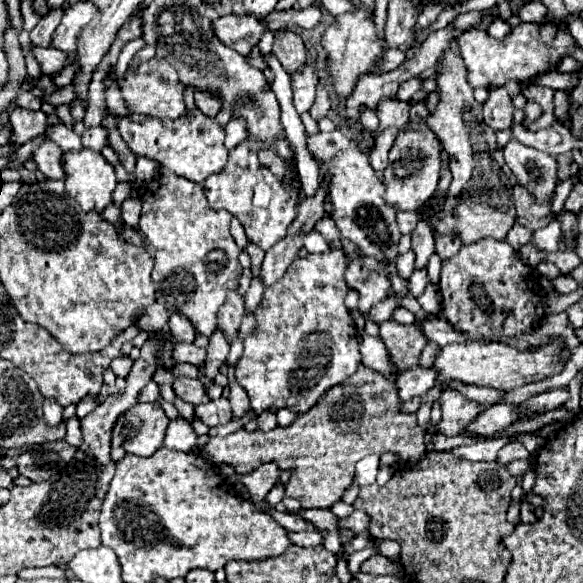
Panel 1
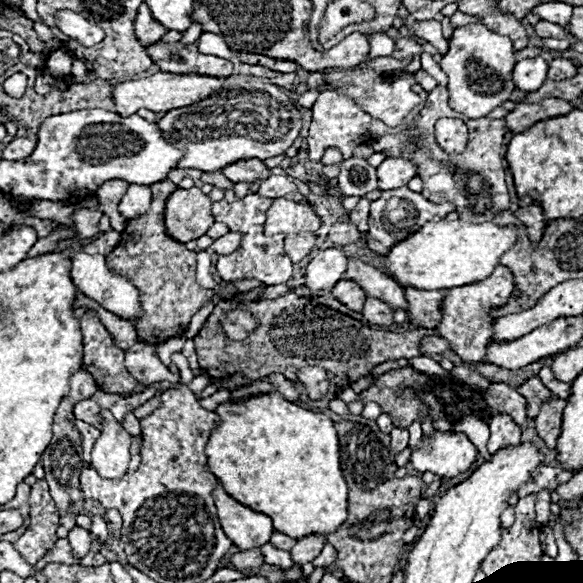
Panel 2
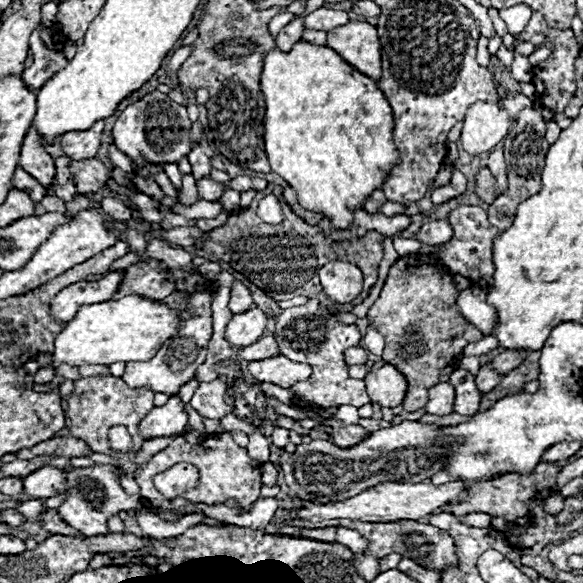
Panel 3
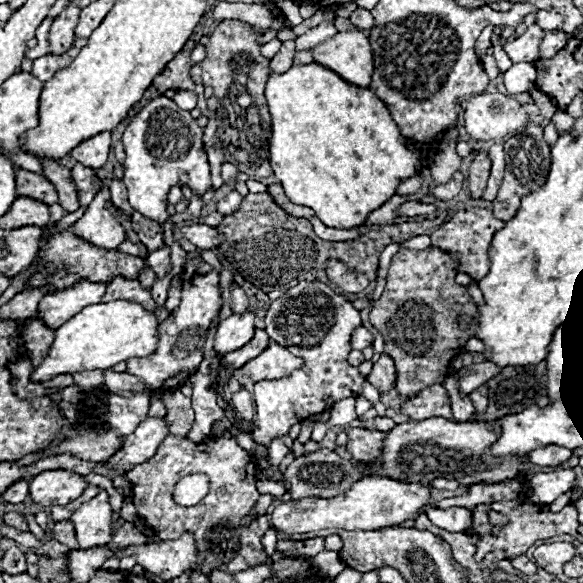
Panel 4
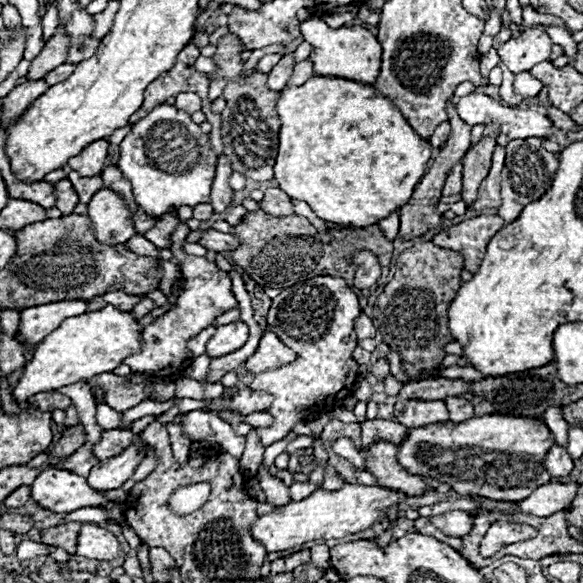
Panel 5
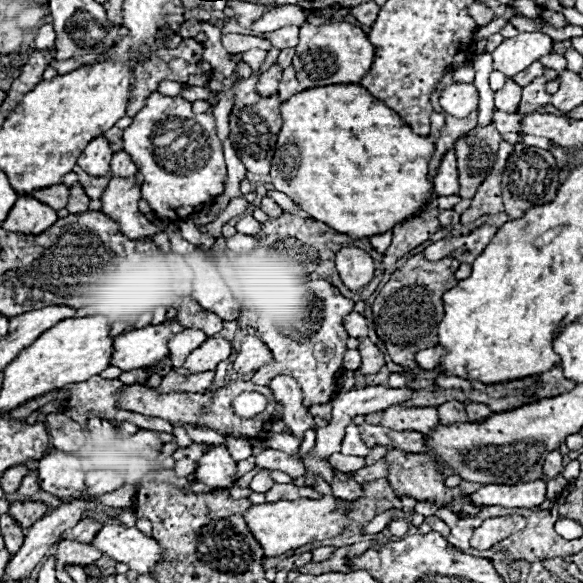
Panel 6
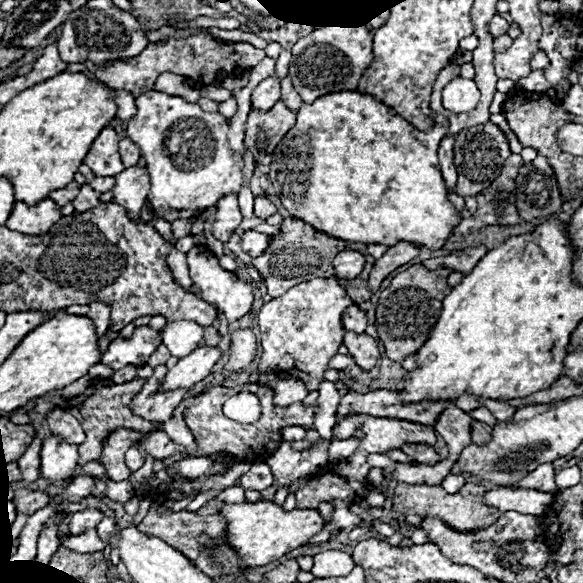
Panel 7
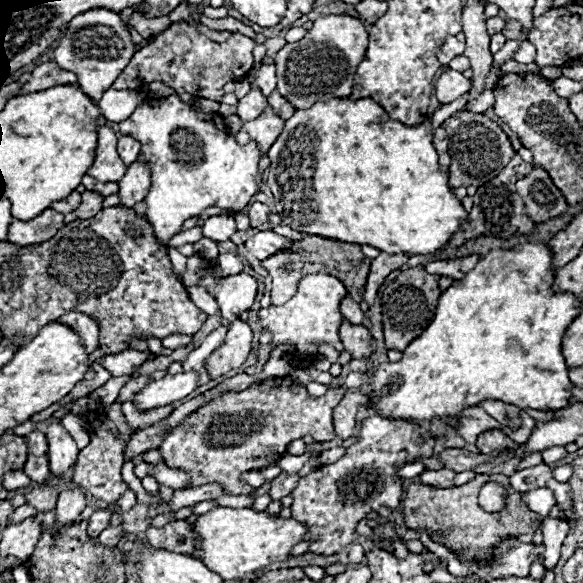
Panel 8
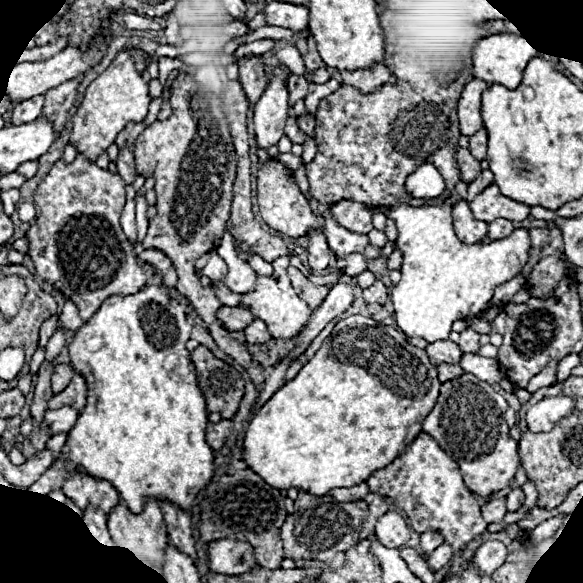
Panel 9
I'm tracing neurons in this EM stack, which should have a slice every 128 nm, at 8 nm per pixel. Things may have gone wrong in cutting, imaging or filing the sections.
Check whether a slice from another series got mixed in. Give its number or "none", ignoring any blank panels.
1

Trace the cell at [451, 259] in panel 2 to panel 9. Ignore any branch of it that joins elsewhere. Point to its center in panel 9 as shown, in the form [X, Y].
[342, 17]

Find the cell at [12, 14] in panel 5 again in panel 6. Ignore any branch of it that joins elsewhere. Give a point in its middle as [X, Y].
[8, 39]

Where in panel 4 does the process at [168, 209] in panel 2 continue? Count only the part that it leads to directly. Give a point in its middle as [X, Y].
[384, 375]

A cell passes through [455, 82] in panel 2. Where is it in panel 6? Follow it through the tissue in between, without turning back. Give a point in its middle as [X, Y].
[121, 545]

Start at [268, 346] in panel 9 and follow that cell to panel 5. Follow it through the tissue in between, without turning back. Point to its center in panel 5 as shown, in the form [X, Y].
[277, 251]

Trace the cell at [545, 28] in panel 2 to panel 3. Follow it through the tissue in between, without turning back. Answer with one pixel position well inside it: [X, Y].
[9, 517]

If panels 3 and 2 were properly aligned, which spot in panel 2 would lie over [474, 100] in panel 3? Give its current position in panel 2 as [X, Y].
[121, 489]

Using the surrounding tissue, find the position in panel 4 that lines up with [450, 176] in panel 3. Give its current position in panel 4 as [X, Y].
[451, 173]

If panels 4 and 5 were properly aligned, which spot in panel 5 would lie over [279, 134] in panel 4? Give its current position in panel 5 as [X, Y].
[282, 137]

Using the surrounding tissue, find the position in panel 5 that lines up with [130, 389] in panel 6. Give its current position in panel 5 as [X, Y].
[131, 390]

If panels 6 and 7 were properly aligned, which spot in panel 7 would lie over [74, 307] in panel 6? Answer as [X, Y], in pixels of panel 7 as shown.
[74, 302]

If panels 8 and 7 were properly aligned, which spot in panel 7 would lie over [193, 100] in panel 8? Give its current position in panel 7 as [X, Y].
[198, 98]

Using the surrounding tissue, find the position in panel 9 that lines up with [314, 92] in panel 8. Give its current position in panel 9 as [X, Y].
[452, 413]

